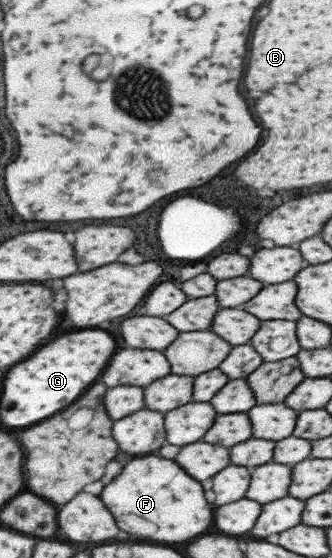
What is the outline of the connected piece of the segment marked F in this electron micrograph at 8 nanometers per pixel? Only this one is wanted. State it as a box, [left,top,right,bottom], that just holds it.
[99,456,211,542]

